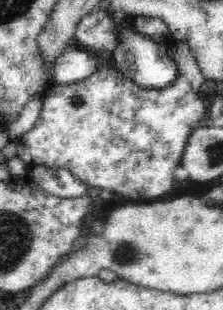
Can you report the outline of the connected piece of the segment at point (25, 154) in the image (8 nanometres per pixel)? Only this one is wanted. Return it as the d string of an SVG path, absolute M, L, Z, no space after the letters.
M171 39L166 46L172 56L171 61L177 65L177 78L165 88L142 87L125 78L113 64L113 53L102 50L94 53L95 58L99 58L99 64L91 76L73 84L50 84L42 93L37 122L17 140L18 157L29 166L65 168L85 186L113 190L113 196L129 202L153 202L173 194L177 188L173 170L181 163L183 150L195 130L195 124L207 114L207 106L199 94L206 78L184 42Z

